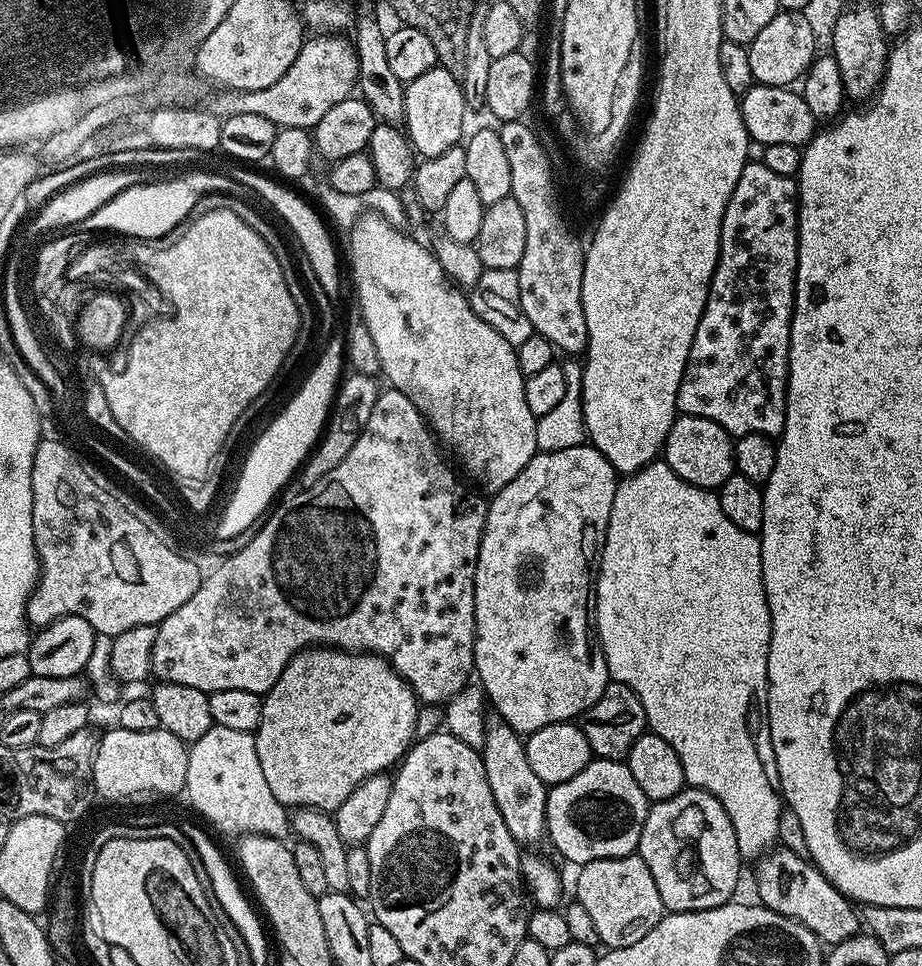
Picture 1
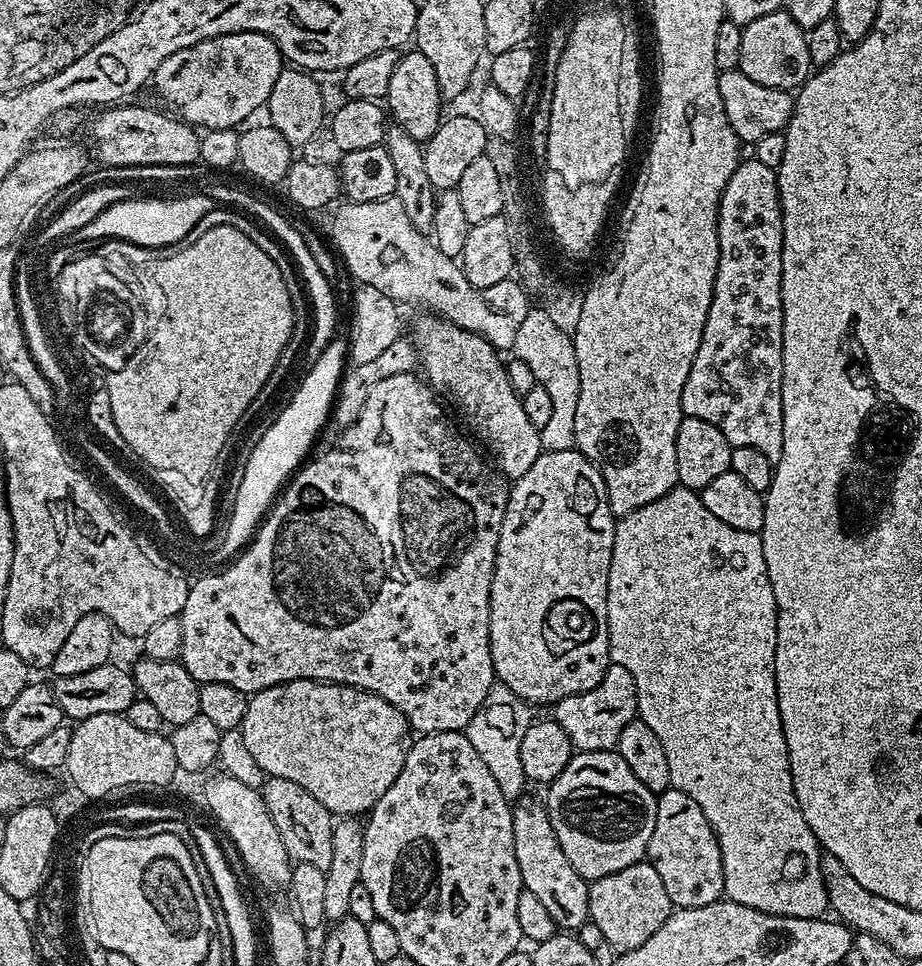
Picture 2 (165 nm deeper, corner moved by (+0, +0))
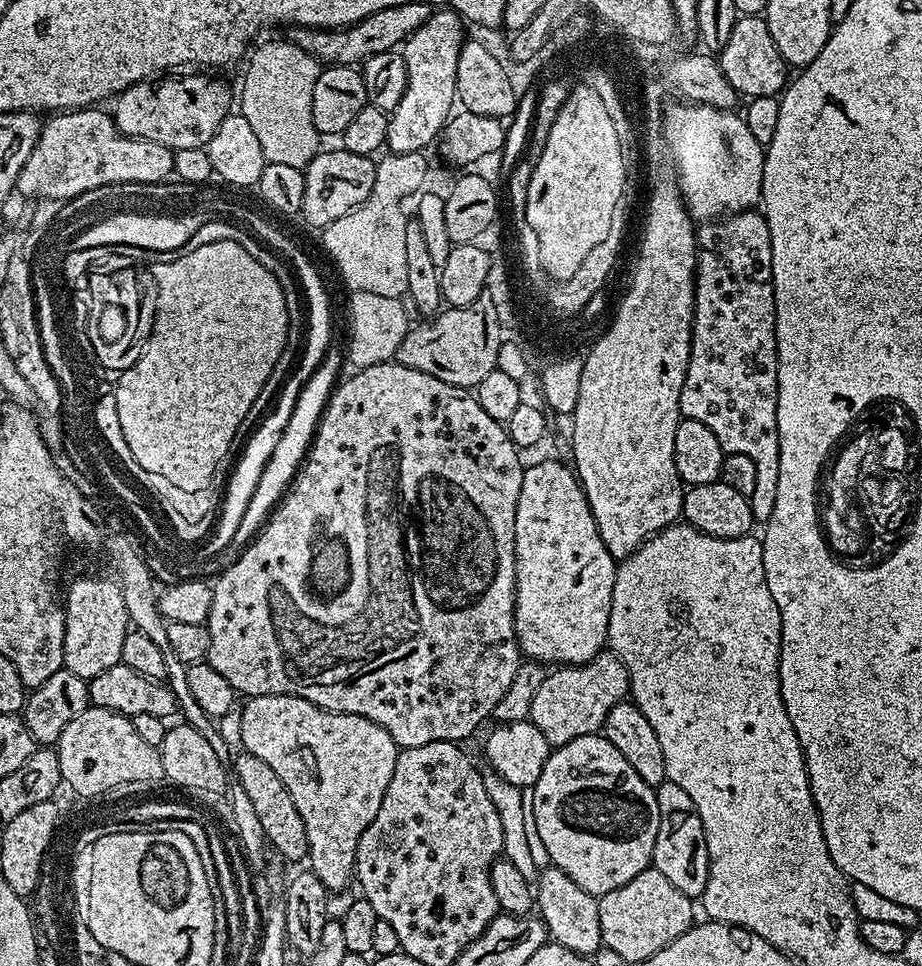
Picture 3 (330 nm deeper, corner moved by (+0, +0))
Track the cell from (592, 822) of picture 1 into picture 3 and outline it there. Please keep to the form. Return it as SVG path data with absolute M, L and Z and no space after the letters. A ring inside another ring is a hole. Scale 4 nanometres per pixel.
M597 734L574 738L574 742L552 749L542 774L538 774L538 782L530 789L530 824L539 847L541 844L552 859L551 867L574 878L586 894L599 898L610 894L610 890L618 890L618 886L626 886L630 878L638 878L642 870L650 867L660 815L653 788L638 778L634 766L604 735Z

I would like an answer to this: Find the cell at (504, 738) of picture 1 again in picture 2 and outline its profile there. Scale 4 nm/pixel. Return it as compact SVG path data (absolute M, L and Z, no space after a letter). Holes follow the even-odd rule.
M521 795L520 799L512 804L512 821L514 822L514 858L518 862L518 870L522 874L522 882L524 883L524 891L534 894L541 902L546 905L546 911L550 913L550 918L554 918L557 929L560 930L578 930L582 925L589 923L588 918L588 885L589 881L582 878L582 874L578 874L578 870L574 870L574 866L570 866L570 858L566 858L562 846L558 846L558 834L554 834L554 826L550 826L550 818L548 817L548 806L543 799L540 800L536 796Z

